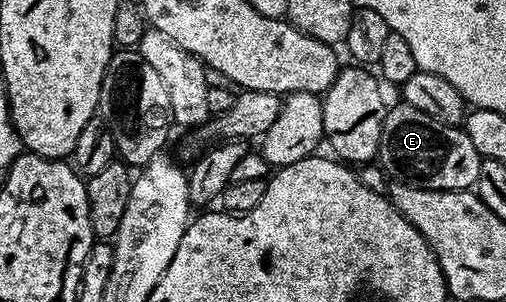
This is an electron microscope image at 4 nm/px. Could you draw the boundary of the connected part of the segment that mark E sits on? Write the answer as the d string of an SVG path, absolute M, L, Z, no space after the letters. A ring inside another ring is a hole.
M397 103L397 107L389 106L385 110L378 156L378 162L389 180L435 191L475 188L481 158L463 126L451 127L449 123L422 113L422 109L414 109L409 103Z

